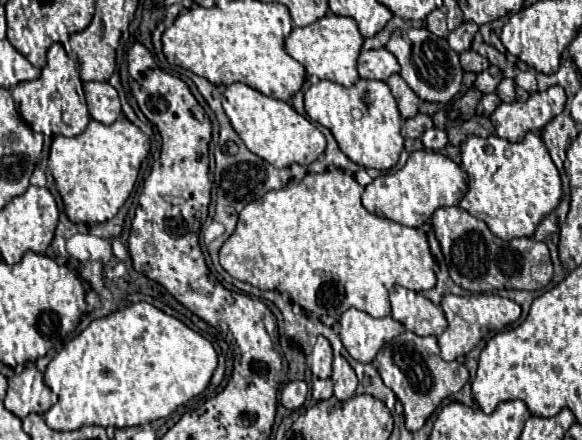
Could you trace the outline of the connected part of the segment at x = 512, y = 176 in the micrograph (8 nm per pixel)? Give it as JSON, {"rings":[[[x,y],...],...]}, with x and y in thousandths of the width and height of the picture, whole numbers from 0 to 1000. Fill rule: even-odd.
{"rings":[[[905,300],[888,327],[857,309],[806,309],[792,332],[792,382],[806,400],[806,436],[789,468],[809,491],[830,500],[861,545],[916,536],[926,505],[957,473],[967,423],[960,391],[933,327],[930,309]]]}

